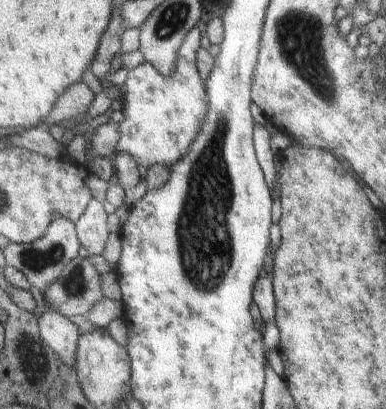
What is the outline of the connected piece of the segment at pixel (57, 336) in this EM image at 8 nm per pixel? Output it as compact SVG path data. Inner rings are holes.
M44 308L39 318L44 339L50 347L73 368L76 368L79 355L80 326L56 310Z

